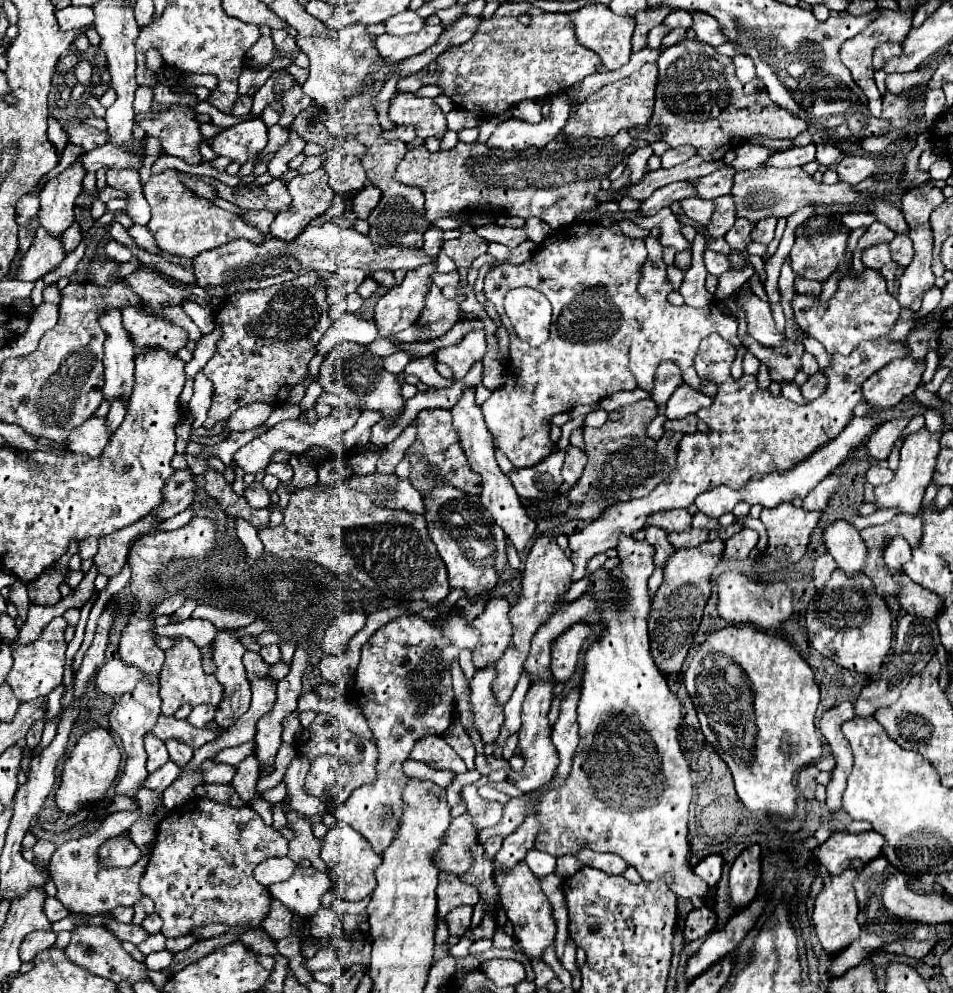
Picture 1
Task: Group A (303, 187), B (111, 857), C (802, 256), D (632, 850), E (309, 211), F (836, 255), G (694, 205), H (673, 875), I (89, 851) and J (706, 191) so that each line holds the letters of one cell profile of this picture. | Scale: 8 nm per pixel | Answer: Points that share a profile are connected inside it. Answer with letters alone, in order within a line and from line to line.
A E
B
C F
D H
G
I
J

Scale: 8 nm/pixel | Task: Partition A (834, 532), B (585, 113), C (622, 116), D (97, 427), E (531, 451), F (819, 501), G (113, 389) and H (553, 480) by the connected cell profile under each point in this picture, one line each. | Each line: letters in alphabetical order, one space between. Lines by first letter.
A
B C
D
E
F
G
H

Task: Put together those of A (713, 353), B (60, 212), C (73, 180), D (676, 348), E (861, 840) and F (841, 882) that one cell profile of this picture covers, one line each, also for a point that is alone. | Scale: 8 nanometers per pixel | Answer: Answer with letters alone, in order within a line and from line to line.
A
B C
D
E
F

